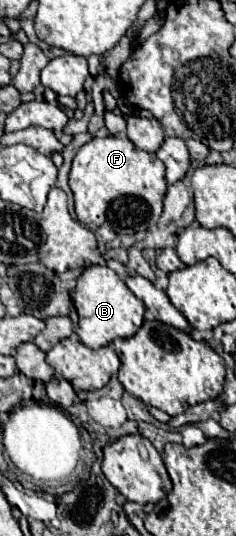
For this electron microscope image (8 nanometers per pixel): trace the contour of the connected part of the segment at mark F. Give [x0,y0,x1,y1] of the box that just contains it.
[68,136,168,234]

